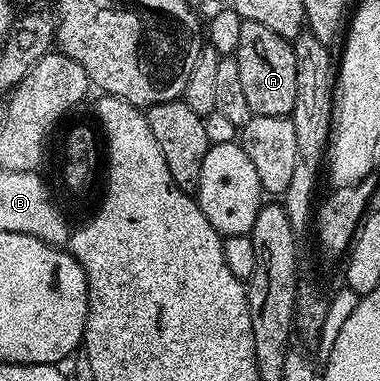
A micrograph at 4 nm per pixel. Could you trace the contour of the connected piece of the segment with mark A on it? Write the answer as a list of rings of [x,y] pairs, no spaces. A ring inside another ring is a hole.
[[[245,19],[233,57],[237,61],[237,69],[241,69],[241,86],[249,100],[252,115],[290,116],[297,97],[297,61],[295,48],[289,40],[258,21]]]

